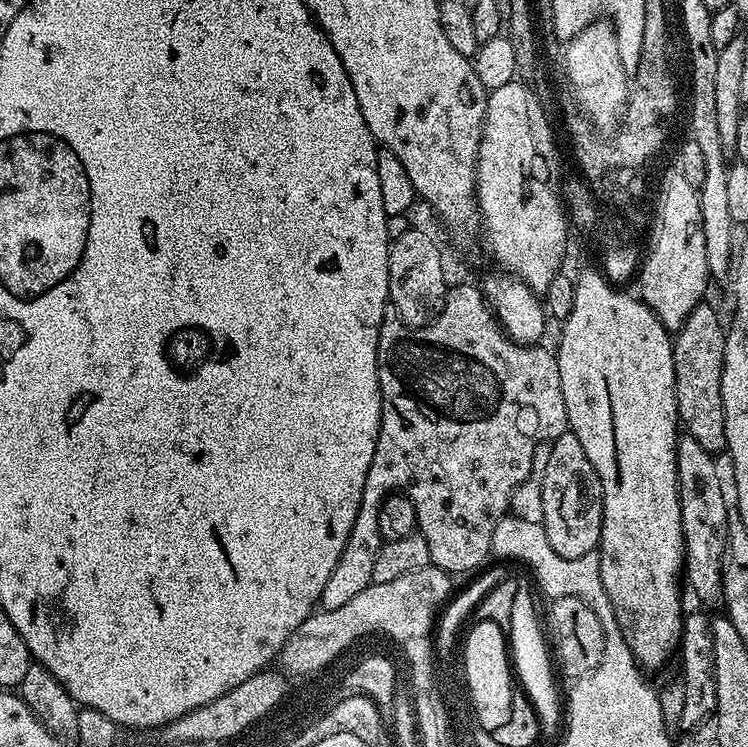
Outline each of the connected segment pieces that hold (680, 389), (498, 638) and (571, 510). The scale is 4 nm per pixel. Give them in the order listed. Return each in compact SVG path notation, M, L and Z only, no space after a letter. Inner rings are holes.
M701 302L690 310L690 318L681 328L675 329L672 341L672 353L674 354L674 378L676 379L676 401L678 402L678 414L680 424L687 435L702 446L702 450L713 454L720 454L728 447L726 442L726 414L722 406L722 370L724 369L724 338L726 335L725 321L720 321L720 316L708 305Z
M484 620L481 624L476 624L468 632L468 637L463 637L464 653L462 660L468 663L469 682L471 683L475 707L474 710L480 713L480 720L490 730L495 730L498 726L504 725L506 718L510 718L510 698L514 687L514 672L510 667L510 648L506 643L506 632L492 620Z
M572 431L564 432L551 441L550 463L546 465L546 478L542 478L542 510L544 529L550 546L562 558L582 558L596 552L600 546L604 518L604 491L602 482L582 450L582 442Z

